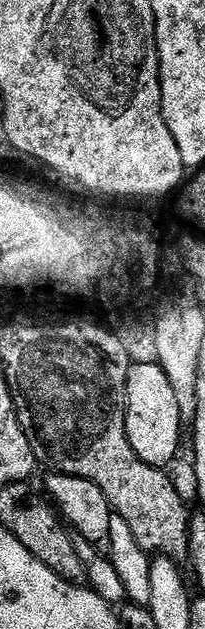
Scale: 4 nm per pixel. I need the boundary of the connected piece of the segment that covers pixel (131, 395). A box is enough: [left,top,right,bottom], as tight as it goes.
[125,361,183,467]

